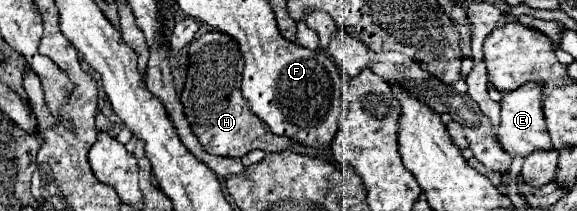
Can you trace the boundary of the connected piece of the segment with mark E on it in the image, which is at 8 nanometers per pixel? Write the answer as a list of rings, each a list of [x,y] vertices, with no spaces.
[[[524,84],[512,92],[506,92],[502,98],[502,114],[500,114],[500,130],[498,130],[498,140],[502,148],[512,154],[512,156],[528,156],[534,150],[550,150],[552,142],[546,132],[546,120],[544,120],[544,110],[542,110],[542,96],[544,86],[542,84]]]

